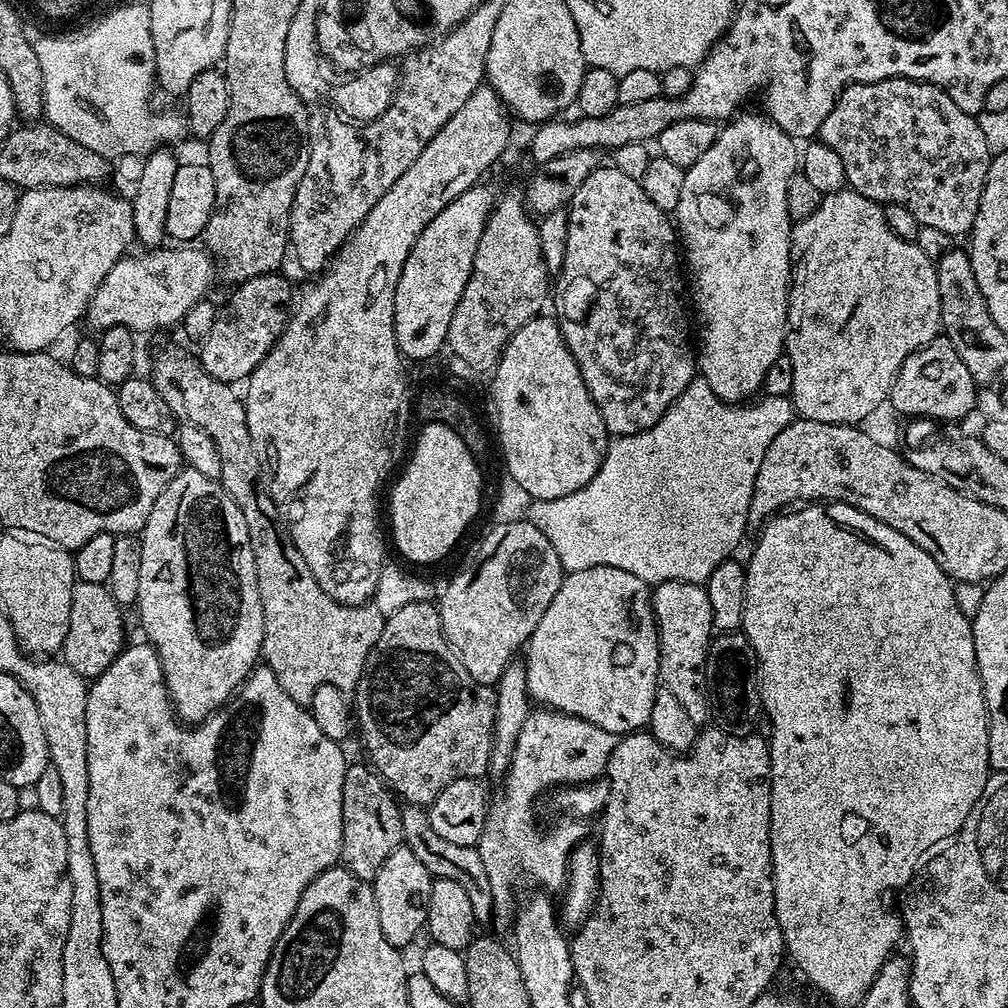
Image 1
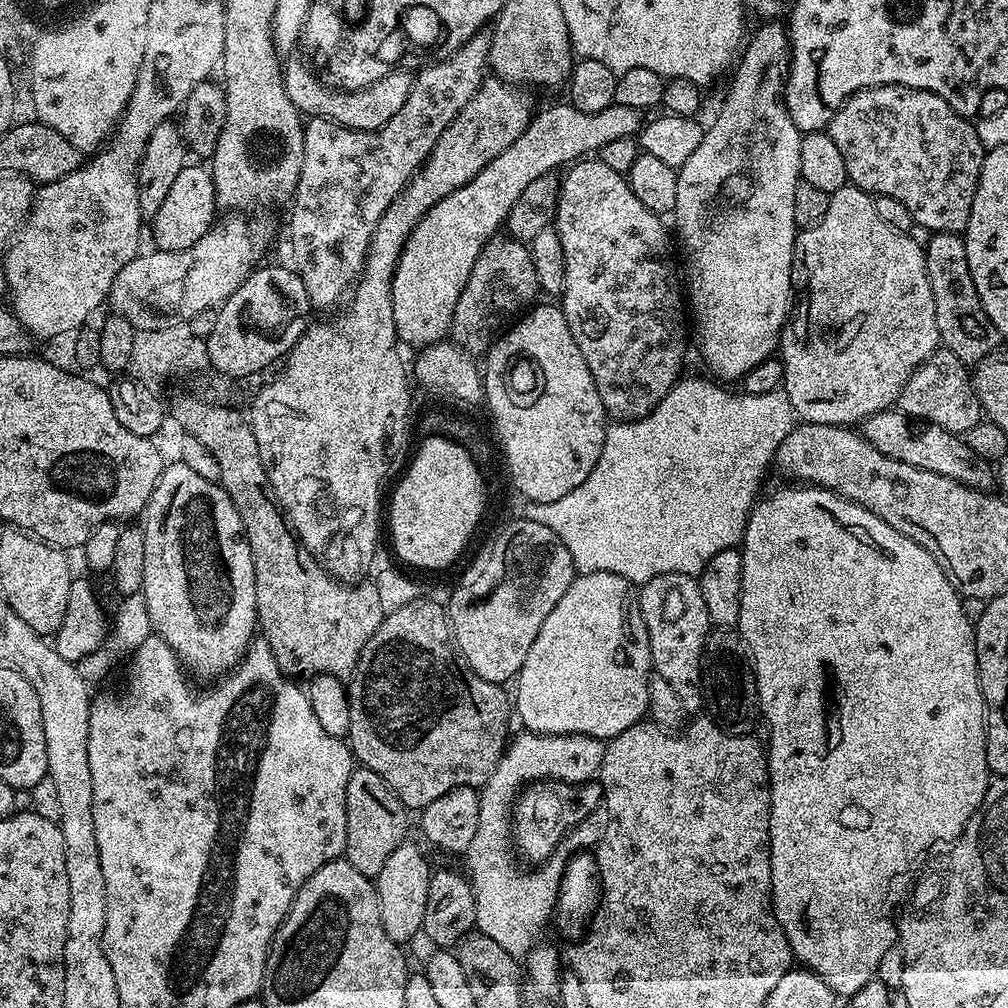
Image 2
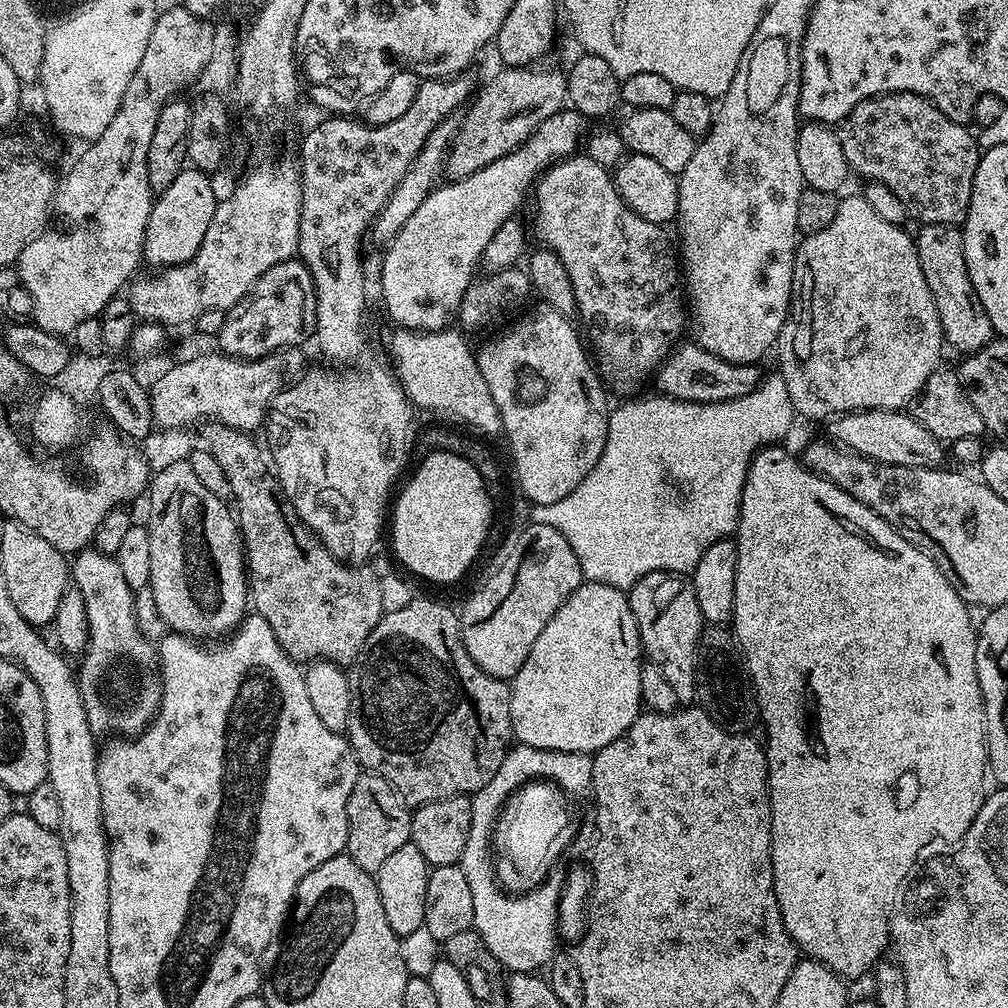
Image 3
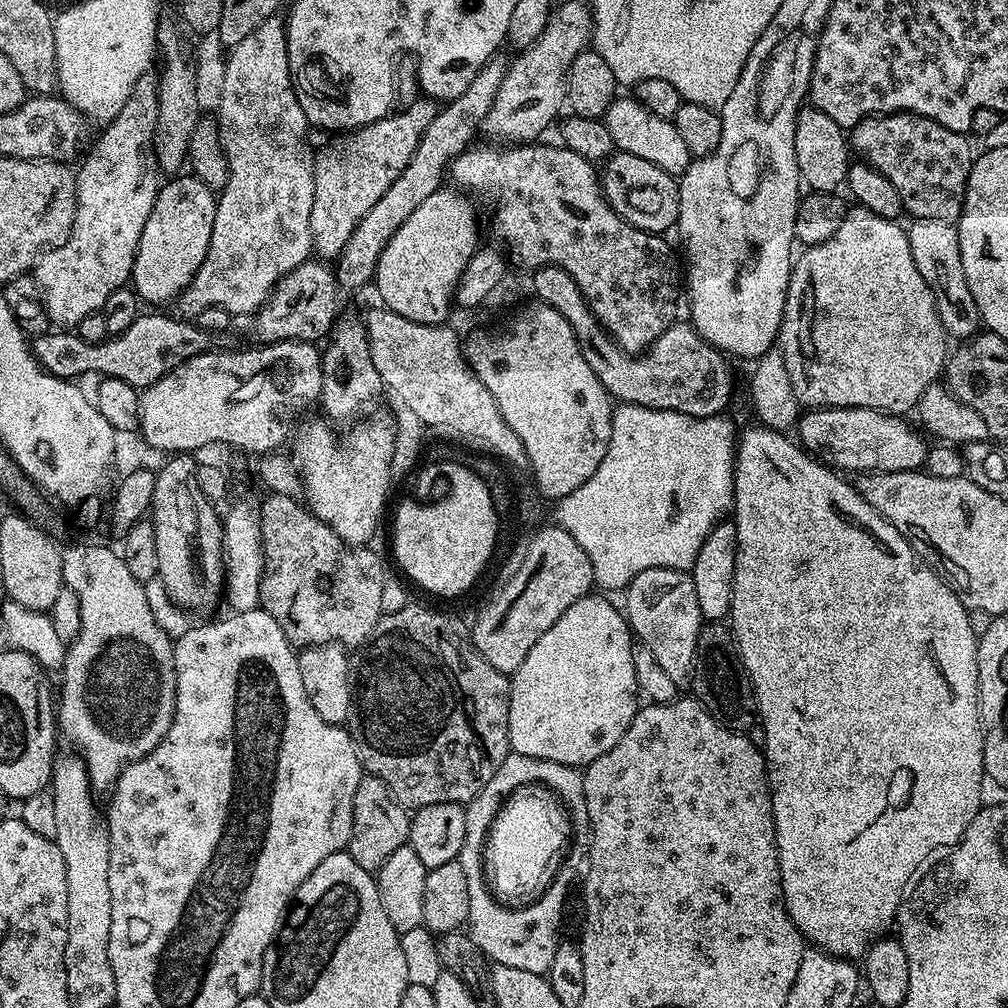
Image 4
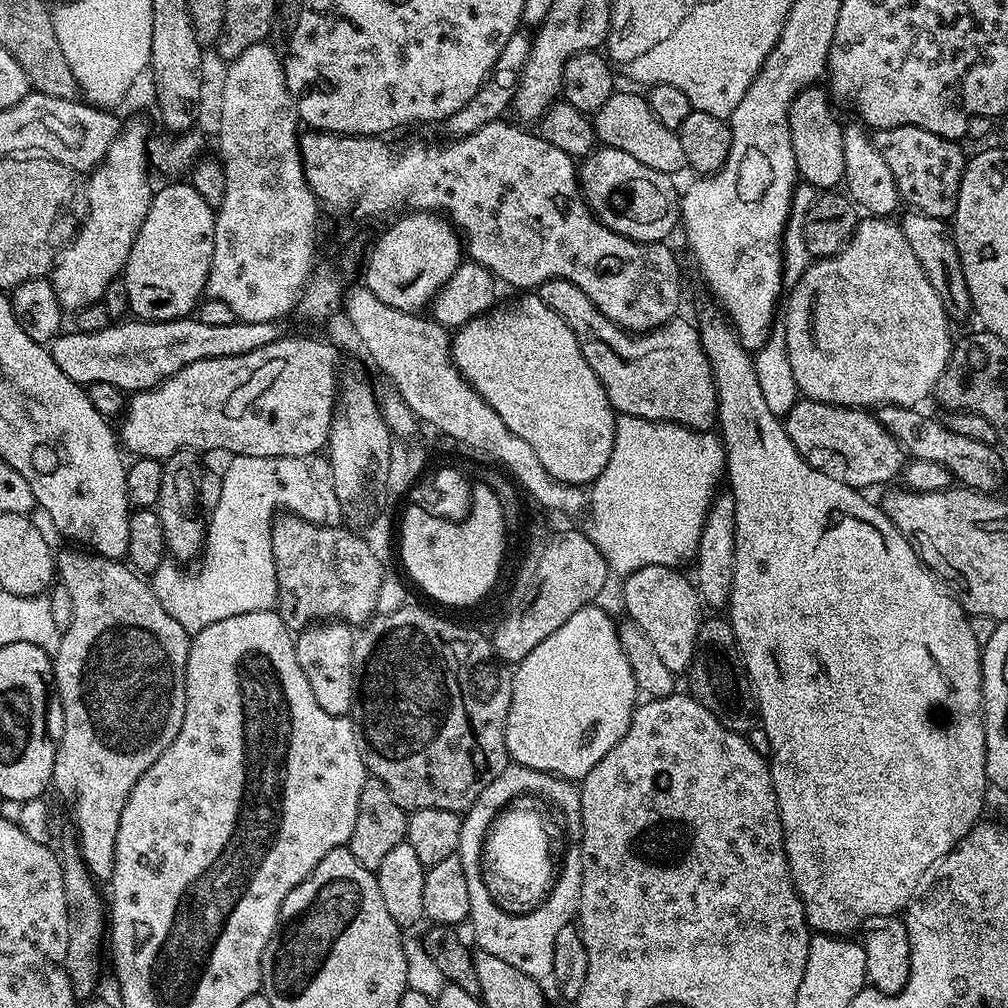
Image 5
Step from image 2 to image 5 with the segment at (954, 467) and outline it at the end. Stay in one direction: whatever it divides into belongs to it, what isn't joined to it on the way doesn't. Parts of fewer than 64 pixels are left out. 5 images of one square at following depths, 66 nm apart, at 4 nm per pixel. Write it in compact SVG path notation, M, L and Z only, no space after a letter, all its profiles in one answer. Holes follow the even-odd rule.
M797 400L788 415L783 417L784 429L794 442L794 450L802 454L814 470L822 474L830 474L838 482L857 490L869 490L875 484L884 484L887 480L892 480L901 475L902 469L906 463L906 453L900 447L900 443L886 431L886 429L876 421L875 415L871 411L863 408L844 408L841 404L823 404L817 400Z

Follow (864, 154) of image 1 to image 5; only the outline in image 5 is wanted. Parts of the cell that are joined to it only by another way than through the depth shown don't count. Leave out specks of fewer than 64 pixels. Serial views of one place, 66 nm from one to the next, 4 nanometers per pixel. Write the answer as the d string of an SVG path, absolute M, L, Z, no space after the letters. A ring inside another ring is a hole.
M894 126L879 129L875 133L874 143L886 166L890 166L900 199L905 205L908 204L909 209L930 214L945 222L955 217L958 190L966 163L966 155L957 141L930 134L930 130L922 130L918 126Z

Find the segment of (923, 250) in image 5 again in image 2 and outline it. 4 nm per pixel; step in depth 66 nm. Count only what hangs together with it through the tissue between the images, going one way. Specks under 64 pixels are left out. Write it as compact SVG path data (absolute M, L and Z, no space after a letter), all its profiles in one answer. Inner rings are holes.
M937 232L929 235L924 248L926 274L930 278L930 290L934 294L934 310L938 318L940 343L954 353L965 366L975 366L1001 347L1000 332L990 322L970 278L970 262L966 262L966 246L963 235L955 232Z

